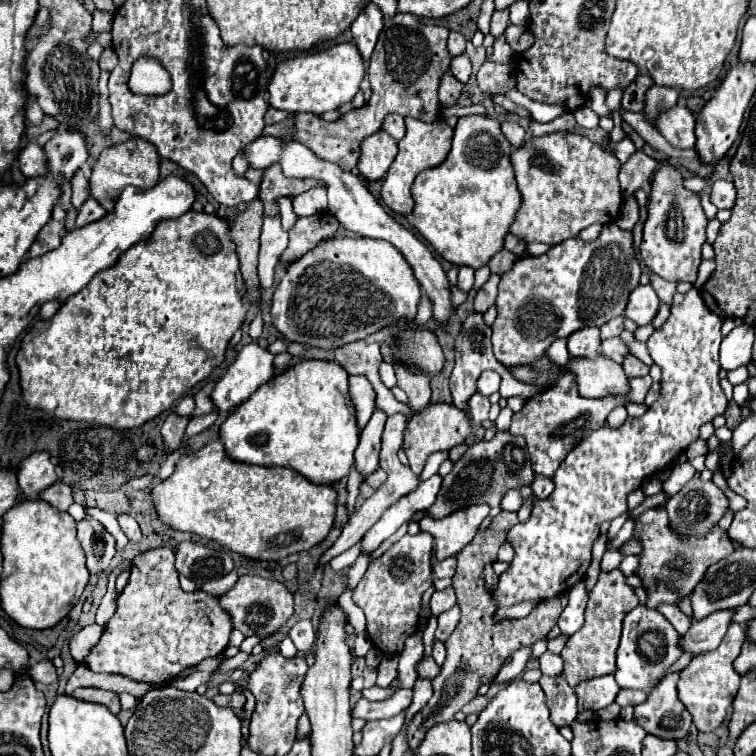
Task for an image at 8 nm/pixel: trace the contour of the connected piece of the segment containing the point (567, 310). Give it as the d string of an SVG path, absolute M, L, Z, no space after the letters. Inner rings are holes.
M570 238L552 246L542 256L526 256L518 258L516 264L502 274L498 284L496 310L498 316L492 324L492 350L498 362L506 368L514 366L532 366L538 358L544 356L548 346L558 338L568 338L572 332L584 326L602 326L612 318L624 314L630 292L638 286L640 280L640 264L636 260L636 252L632 246L632 238L626 242L610 240L594 240L584 242L580 238Z

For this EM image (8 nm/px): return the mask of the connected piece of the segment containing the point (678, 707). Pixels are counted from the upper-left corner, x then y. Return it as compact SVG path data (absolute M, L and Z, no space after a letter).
M678 672L662 678L662 682L658 682L658 686L648 694L646 702L636 706L634 722L648 734L670 740L680 740L688 734L692 716L676 696L678 678Z

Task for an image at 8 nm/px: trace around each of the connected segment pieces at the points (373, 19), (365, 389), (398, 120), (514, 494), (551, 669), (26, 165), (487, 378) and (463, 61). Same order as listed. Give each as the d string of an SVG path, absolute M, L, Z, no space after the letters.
M372 2L362 10L362 14L352 22L350 26L352 38L356 40L358 52L364 58L364 62L370 60L370 54L376 46L378 34L382 30L382 12Z
M360 375L349 376L349 390L352 392L352 398L354 398L354 404L356 404L358 426L364 428L366 422L370 420L370 416L372 416L376 394L372 390L372 384L366 380L365 376Z
M390 114L384 120L384 132L390 132L394 140L402 140L404 138L404 118L400 114Z
M510 490L502 498L502 508L508 510L508 512L518 512L522 508L522 504L524 504L524 500L522 500L522 496L520 496L518 490Z
M548 650L540 656L540 670L546 676L560 676L562 674L562 658L558 654L550 654Z
M30 142L24 146L24 150L18 156L20 170L26 178L38 178L46 174L46 152L42 146Z
M488 370L488 372L482 374L480 380L478 380L478 392L484 394L484 396L490 396L490 394L498 392L500 382L502 382L502 376L498 376L496 372L490 372L490 370Z
M460 54L460 56L454 56L452 58L452 64L450 64L450 74L454 74L454 78L462 84L468 82L470 78L470 60L466 54Z

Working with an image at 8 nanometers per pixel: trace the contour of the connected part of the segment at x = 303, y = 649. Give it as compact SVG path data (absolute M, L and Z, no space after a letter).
M300 620L298 624L292 626L290 630L290 640L294 642L298 654L306 654L312 650L312 642L314 642L314 630L312 630L312 624L310 620Z

